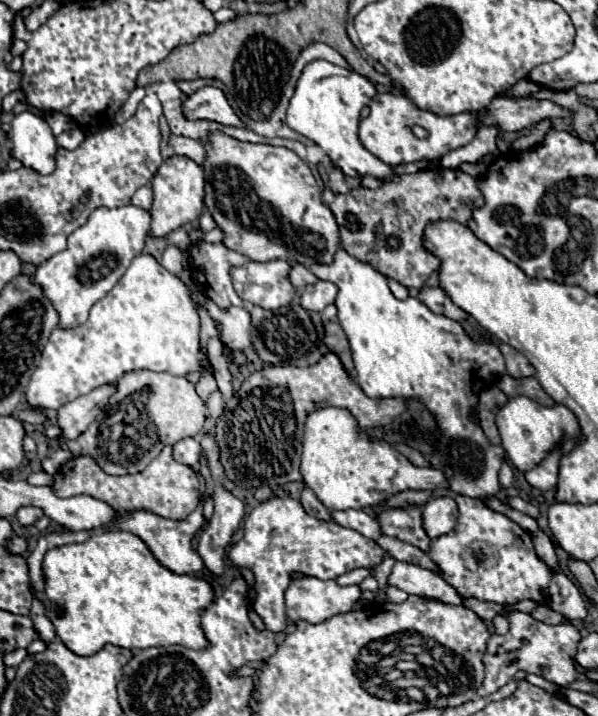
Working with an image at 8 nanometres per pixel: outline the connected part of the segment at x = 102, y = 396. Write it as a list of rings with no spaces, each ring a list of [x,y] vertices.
[[[103,384],[97,386],[95,390],[91,390],[85,396],[75,398],[73,402],[65,404],[59,408],[59,428],[63,430],[63,436],[67,440],[75,440],[79,438],[87,426],[95,420],[95,416],[99,414],[99,410],[103,410],[103,406],[107,406],[109,396],[113,396],[117,392],[117,384]]]

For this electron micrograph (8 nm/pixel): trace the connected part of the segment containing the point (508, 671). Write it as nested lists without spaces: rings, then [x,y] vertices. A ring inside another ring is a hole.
[[[463,598],[463,606],[471,608],[479,618],[487,620],[487,606],[493,614],[503,614],[509,622],[509,632],[505,636],[493,634],[487,640],[487,650],[483,654],[483,666],[485,666],[485,680],[481,688],[477,690],[479,696],[493,694],[501,686],[505,686],[509,680],[513,680],[517,670],[525,670],[529,674],[537,674],[553,684],[567,686],[577,680],[579,672],[575,668],[575,654],[577,654],[577,644],[581,640],[581,632],[573,624],[559,624],[559,626],[549,626],[539,620],[535,620],[531,614],[513,610],[505,604],[495,604],[495,602],[481,602],[477,598]]]

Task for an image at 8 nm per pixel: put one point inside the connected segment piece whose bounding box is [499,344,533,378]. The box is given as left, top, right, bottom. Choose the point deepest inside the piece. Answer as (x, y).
(517, 364)

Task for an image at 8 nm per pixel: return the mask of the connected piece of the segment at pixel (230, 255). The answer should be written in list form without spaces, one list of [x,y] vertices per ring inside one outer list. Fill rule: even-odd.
[[[205,242],[193,244],[189,248],[189,254],[193,258],[193,276],[195,276],[195,282],[199,282],[199,288],[203,290],[203,294],[207,298],[211,298],[223,310],[231,308],[231,302],[243,302],[233,292],[233,288],[231,288],[231,276],[229,276],[229,268],[231,266],[243,266],[247,262],[247,258],[243,258],[243,254],[227,250],[223,244],[205,244]]]

